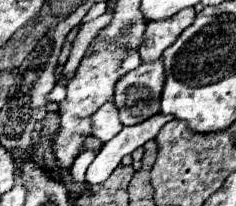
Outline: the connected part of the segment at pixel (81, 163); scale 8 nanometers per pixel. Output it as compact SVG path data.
M84 151L84 153L80 153L80 155L76 157L76 161L74 161L72 169L70 169L70 173L72 173L74 181L78 181L78 183L84 183L84 173L86 173L88 165L94 161L96 153L98 153L98 151Z

